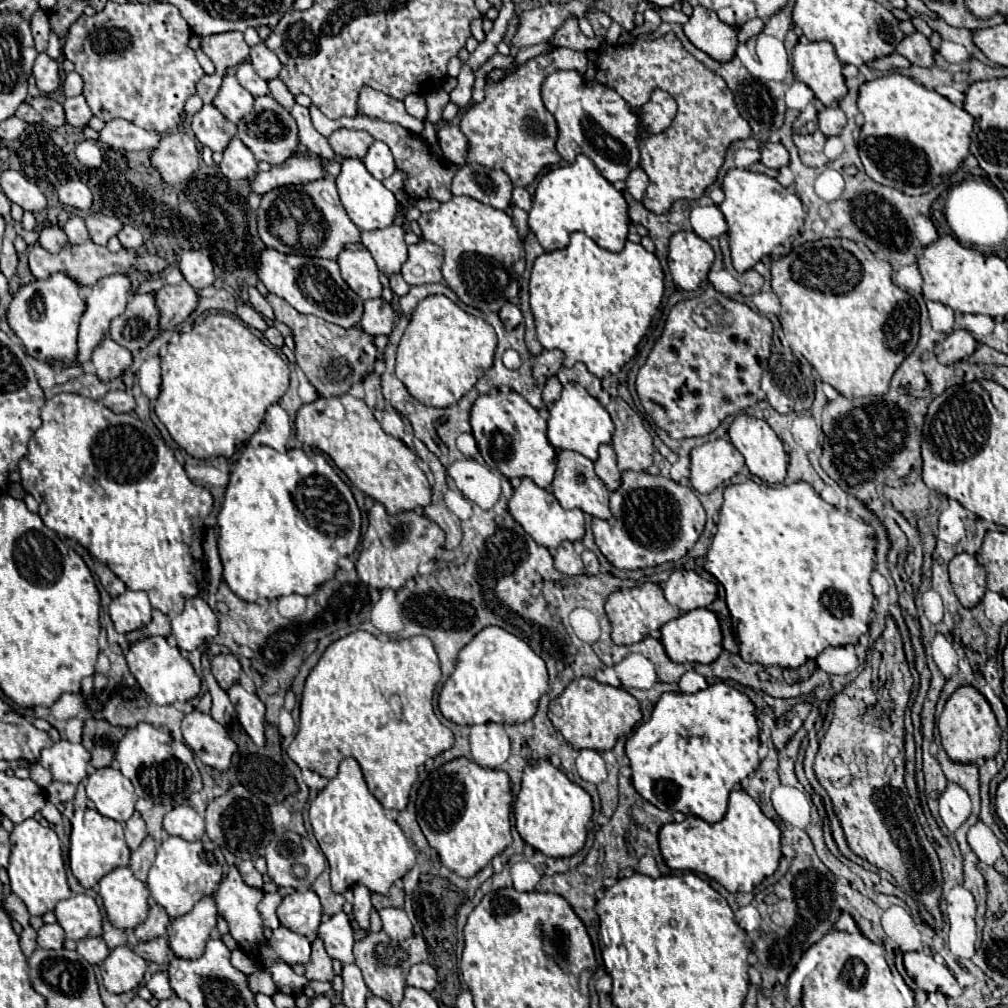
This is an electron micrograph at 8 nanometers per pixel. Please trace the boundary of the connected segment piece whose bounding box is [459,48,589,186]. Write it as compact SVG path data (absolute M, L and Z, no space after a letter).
M553 48L543 56L531 58L517 70L507 74L497 82L487 82L485 100L473 104L461 118L461 132L469 140L469 164L483 164L493 170L505 172L513 186L529 186L535 176L553 164L561 162L555 150L557 142L557 122L553 114L543 106L541 84L547 74L555 70L577 70L585 74L589 66L589 54L571 48Z

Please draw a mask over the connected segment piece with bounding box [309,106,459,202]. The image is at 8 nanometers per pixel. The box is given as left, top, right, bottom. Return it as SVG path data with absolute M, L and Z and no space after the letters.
M311 106L311 118L313 118L313 126L319 134L323 136L329 136L333 134L335 130L339 128L349 128L349 130L367 130L375 140L381 140L389 146L389 150L393 152L395 156L395 164L397 168L405 170L407 172L407 182L405 182L405 192L411 196L411 198L435 198L439 202L447 202L451 200L451 183L453 174L459 170L459 166L445 166L443 162L439 162L437 158L431 156L431 150L429 146L425 144L425 140L417 134L411 134L409 130L405 130L403 126L399 124L391 124L391 122L383 122L383 120L377 120L377 118L369 118L369 116L355 116L355 118L339 118L339 120L329 120L319 108Z

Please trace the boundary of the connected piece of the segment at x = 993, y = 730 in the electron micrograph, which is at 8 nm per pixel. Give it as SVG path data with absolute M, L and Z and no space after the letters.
M961 686L955 690L955 694L945 704L945 710L939 718L939 734L943 748L947 756L953 762L979 762L979 760L991 760L999 752L999 740L1001 740L1001 728L995 720L995 714L991 712L989 702L979 694L973 686Z

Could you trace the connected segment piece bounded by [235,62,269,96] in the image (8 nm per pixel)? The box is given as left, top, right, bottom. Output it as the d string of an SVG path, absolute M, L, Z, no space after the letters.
M249 62L239 64L237 70L235 70L235 76L237 76L239 84L241 84L245 90L249 90L253 96L267 96L267 94L269 94L267 82L257 76L257 72L253 70L253 66L251 66Z

